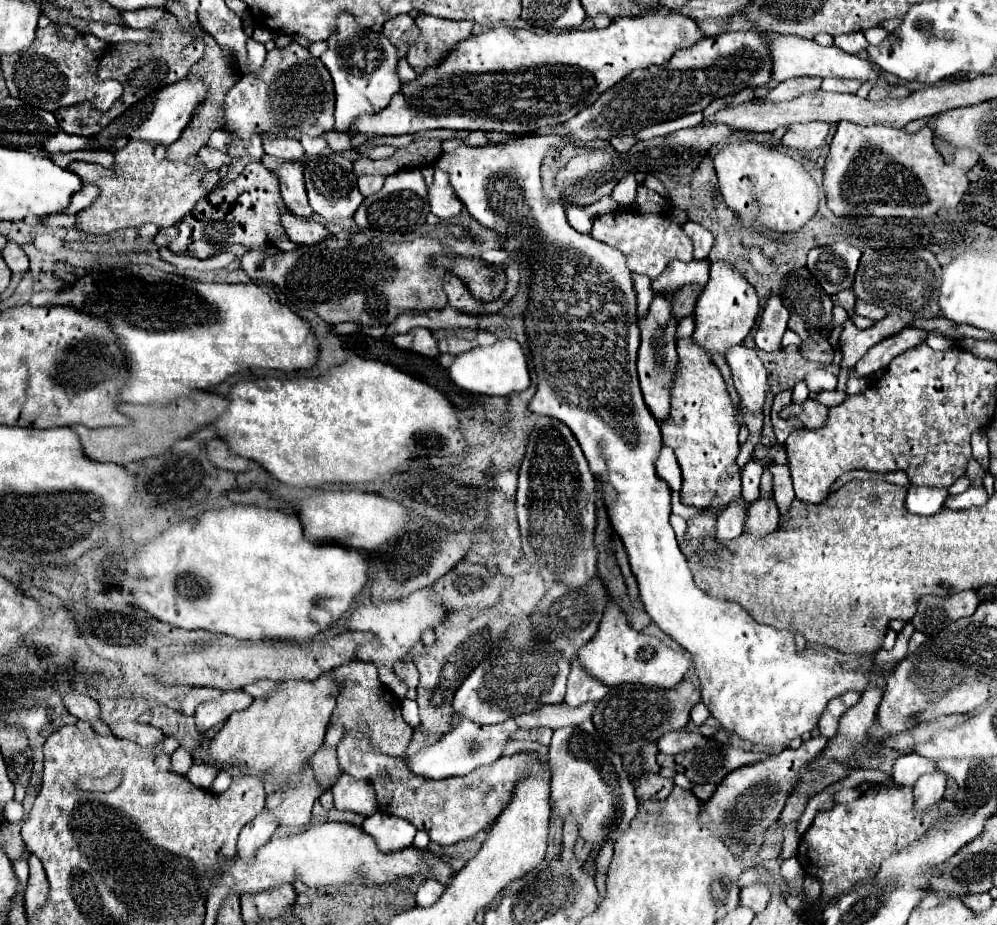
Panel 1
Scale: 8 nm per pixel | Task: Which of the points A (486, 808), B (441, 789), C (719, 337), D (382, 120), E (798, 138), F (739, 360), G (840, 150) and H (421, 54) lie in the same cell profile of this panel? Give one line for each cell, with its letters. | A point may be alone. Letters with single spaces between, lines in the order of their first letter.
A B
C
D
E
F
G
H

